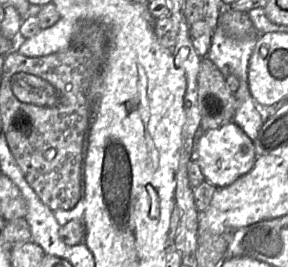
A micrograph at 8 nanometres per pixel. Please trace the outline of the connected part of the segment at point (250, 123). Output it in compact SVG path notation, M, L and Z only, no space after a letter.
M246 83L246 88L240 86L235 93L235 97L237 108L233 121L254 141L265 122L262 120L254 104L254 99L249 89L249 83Z

